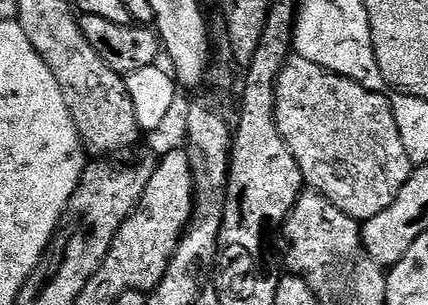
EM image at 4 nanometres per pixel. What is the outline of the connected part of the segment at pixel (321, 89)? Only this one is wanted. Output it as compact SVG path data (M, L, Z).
M291 54L284 70L280 70L276 82L276 126L288 150L292 150L296 166L300 166L303 181L354 220L365 222L376 218L380 210L388 210L404 182L408 182L412 165L392 114L391 97L370 92L340 74L316 66L316 62L308 62L308 58Z

